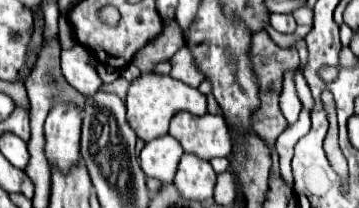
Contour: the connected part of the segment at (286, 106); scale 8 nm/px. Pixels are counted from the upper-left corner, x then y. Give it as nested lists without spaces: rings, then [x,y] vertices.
[[[291,69],[283,75],[283,93],[279,99],[279,107],[281,107],[281,113],[285,115],[287,123],[293,125],[301,111],[301,101],[295,91],[295,69]]]

